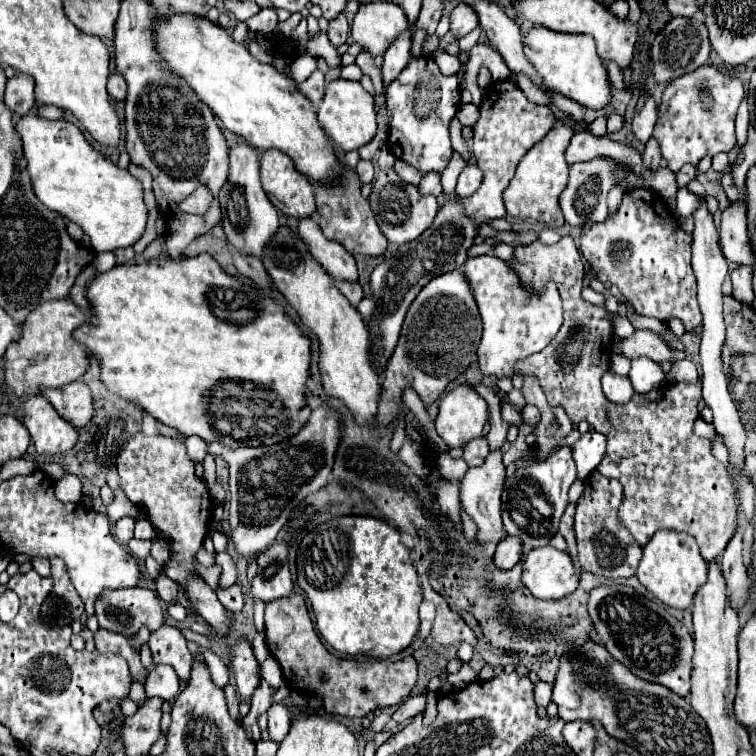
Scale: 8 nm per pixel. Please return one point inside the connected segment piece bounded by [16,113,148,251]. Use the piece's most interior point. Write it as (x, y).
(70, 177)

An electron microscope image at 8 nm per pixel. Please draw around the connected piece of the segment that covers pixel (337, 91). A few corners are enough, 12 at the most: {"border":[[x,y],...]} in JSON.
{"border":[[358,81],[326,85],[318,119],[340,151],[376,135],[374,97]]}

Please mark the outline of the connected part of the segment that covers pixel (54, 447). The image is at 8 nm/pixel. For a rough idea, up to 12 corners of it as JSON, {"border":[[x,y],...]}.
{"border":[[42,395],[26,399],[22,421],[38,453],[60,455],[78,441]]}

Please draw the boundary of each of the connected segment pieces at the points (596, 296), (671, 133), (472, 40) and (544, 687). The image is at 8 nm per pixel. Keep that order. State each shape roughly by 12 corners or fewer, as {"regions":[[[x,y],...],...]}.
{"regions":[[[583,288],[582,297],[589,304],[605,307],[603,294]],[[714,65],[674,79],[654,139],[670,171],[736,145],[742,81]],[[477,27],[462,37],[460,50],[469,51],[478,43],[481,29]],[[544,681],[534,687],[536,705],[546,707],[552,697],[552,687]]]}

